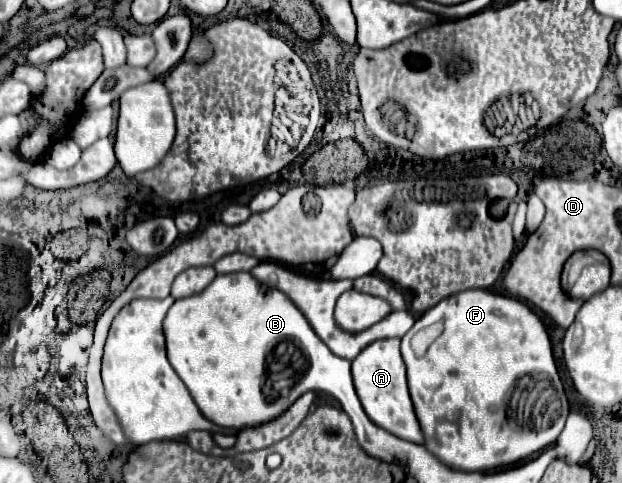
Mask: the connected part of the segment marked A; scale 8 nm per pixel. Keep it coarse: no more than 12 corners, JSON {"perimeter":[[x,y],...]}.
{"perimeter":[[381,339],[351,363],[375,425],[423,443],[407,391],[401,339]]}

